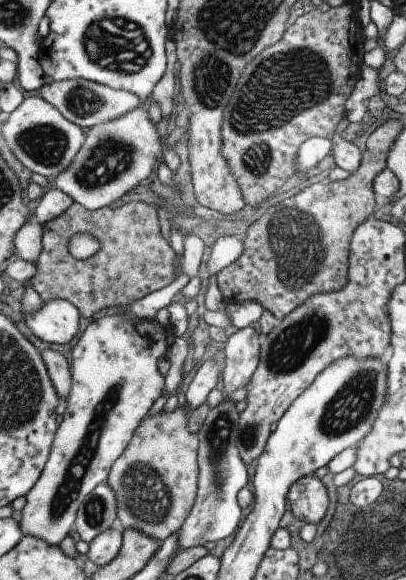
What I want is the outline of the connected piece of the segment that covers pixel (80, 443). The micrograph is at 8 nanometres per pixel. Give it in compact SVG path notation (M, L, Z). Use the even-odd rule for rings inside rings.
M120 311L118 314L106 315L98 320L94 320L93 323L90 323L83 331L81 339L77 341L77 345L73 347L73 357L71 357L71 376L72 376L72 387L69 391L69 401L67 401L67 410L63 414L63 422L58 426L57 432L55 433L55 438L51 447L51 453L49 453L49 458L47 463L45 463L45 468L41 473L39 479L29 493L27 493L27 504L23 507L21 511L21 529L23 529L24 535L33 535L37 539L45 539L45 543L49 545L60 545L61 541L64 541L69 535L69 532L74 528L75 519L77 518L77 513L79 510L79 505L81 501L101 483L106 484L107 477L109 477L109 471L113 466L113 463L123 455L127 445L131 442L139 423L150 414L150 410L155 405L155 401L164 394L164 376L161 375L159 371L159 359L163 355L167 356L169 348L171 346L171 335L165 330L155 318L154 319L142 319L144 320L141 323L134 323L130 315L125 311Z

